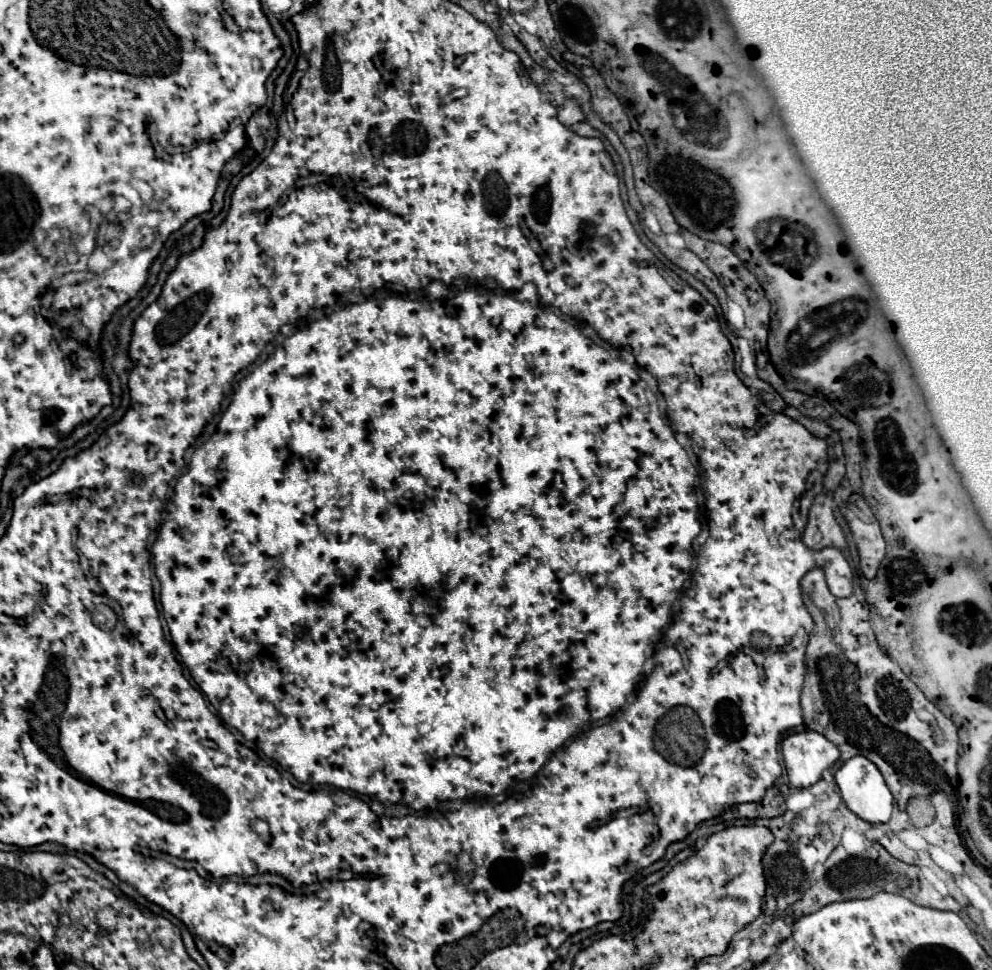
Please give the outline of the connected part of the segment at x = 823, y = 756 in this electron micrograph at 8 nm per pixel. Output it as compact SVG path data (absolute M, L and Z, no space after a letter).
M817 731L787 735L781 741L781 753L789 783L797 789L817 783L823 771L839 759L839 749Z

